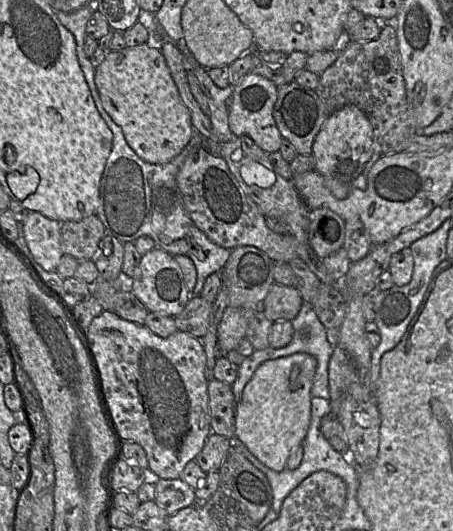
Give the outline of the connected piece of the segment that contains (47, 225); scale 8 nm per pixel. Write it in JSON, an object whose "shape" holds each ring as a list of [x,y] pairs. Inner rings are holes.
{"shape":[[[31,211],[23,223],[24,239],[34,260],[45,271],[54,272],[63,256],[60,222]]]}

